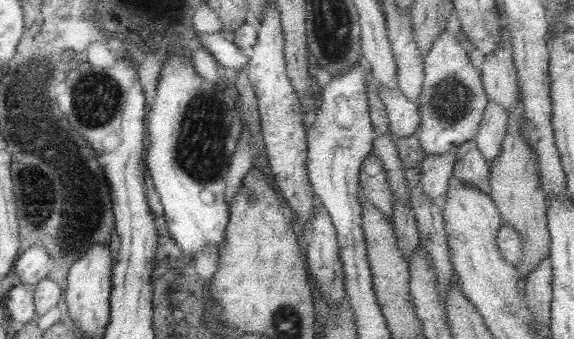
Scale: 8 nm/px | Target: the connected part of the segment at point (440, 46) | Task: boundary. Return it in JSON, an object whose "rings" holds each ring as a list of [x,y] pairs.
{"rings":[[[450,23],[432,42],[423,58],[423,79],[420,89],[419,127],[416,137],[425,155],[452,153],[458,145],[473,140],[487,98],[481,87],[481,75],[469,61],[469,53],[458,41],[455,27]]]}

